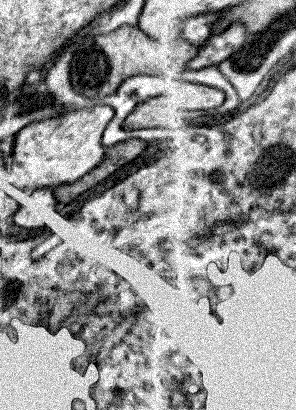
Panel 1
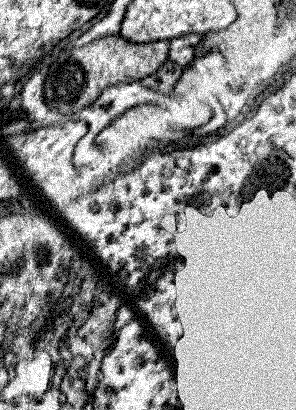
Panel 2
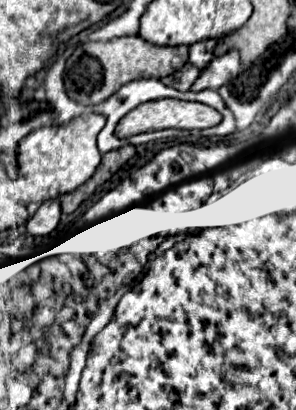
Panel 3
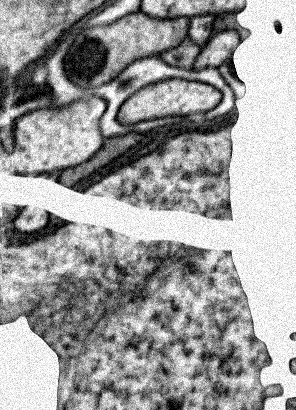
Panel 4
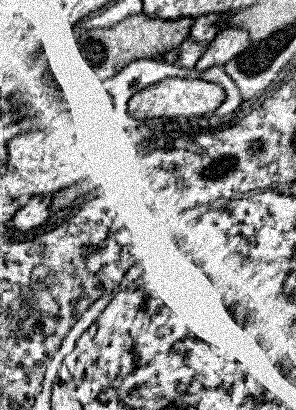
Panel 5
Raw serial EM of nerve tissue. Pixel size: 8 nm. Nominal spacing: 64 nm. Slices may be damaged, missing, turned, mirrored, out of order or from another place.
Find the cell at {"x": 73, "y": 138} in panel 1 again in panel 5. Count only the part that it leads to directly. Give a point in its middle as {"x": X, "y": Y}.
{"x": 39, "y": 163}

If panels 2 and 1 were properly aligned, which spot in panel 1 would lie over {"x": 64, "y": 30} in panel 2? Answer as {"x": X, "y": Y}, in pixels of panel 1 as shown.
{"x": 87, "y": 18}

